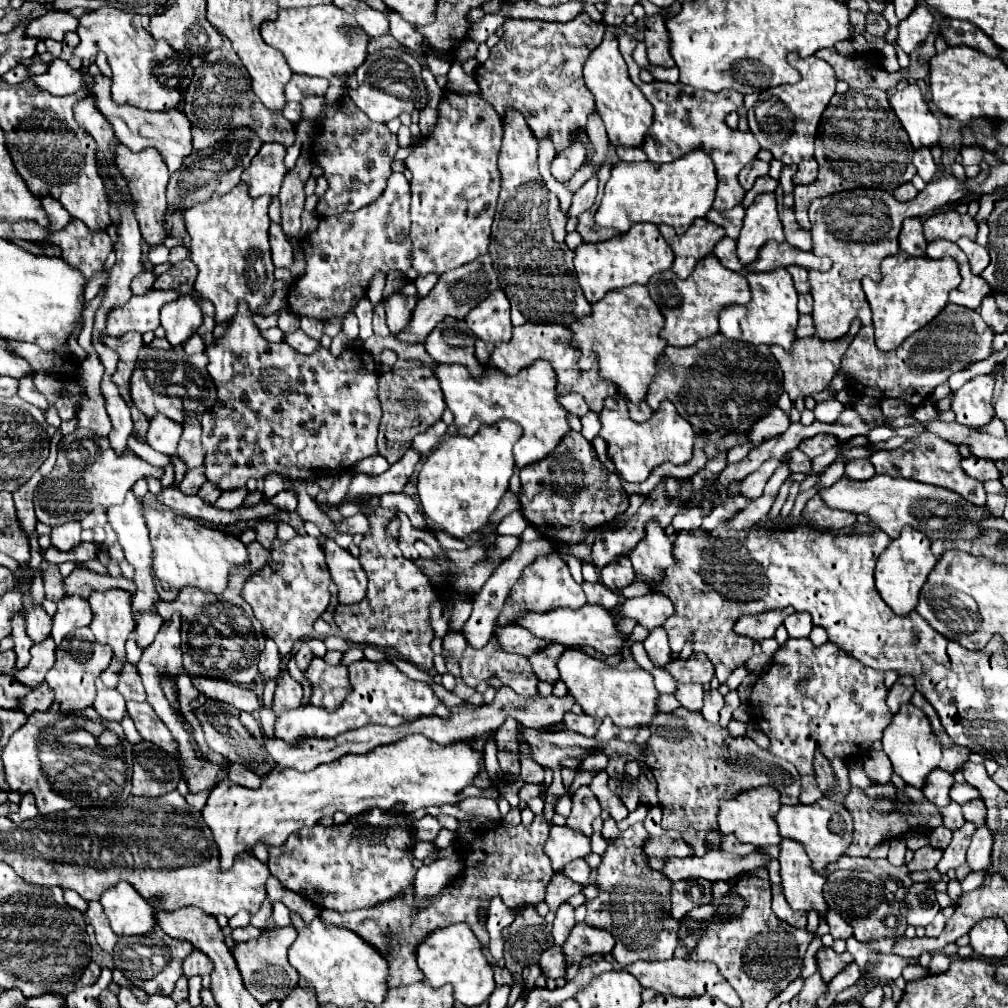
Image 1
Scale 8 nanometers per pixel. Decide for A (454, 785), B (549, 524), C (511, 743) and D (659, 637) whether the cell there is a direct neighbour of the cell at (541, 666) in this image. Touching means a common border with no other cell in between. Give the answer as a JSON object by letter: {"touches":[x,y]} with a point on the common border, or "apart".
{"A":"apart","B":"apart","C":"apart","D":"apart"}

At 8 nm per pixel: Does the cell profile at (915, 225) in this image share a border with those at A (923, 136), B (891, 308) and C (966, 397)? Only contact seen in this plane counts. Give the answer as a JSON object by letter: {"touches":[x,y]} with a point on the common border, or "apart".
{"A":"apart","B":{"touches":[912,255]},"C":"apart"}

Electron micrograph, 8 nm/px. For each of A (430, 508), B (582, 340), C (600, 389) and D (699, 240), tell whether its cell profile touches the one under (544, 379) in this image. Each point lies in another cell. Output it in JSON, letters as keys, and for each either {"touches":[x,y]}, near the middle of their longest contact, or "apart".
{"A":{"touches":[495,424]},"B":"apart","C":{"touches":[530,366]},"D":"apart"}

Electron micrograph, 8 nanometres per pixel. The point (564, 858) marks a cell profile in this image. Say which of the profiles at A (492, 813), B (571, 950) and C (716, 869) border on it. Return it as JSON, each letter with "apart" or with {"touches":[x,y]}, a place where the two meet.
{"A":"apart","B":"apart","C":"apart"}

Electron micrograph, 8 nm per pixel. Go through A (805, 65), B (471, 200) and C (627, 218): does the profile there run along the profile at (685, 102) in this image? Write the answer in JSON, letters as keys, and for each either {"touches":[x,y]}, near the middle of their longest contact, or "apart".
{"A":{"touches":[756,139]},"B":"apart","C":{"touches":[687,153]}}

